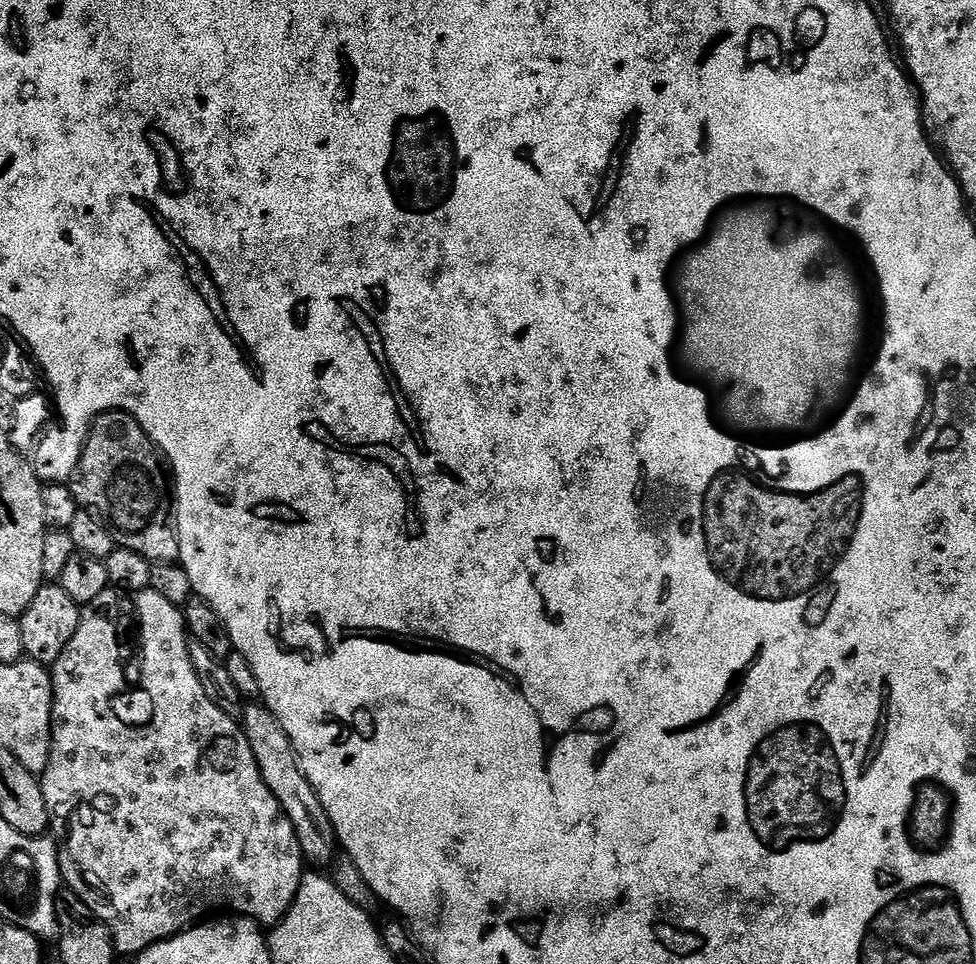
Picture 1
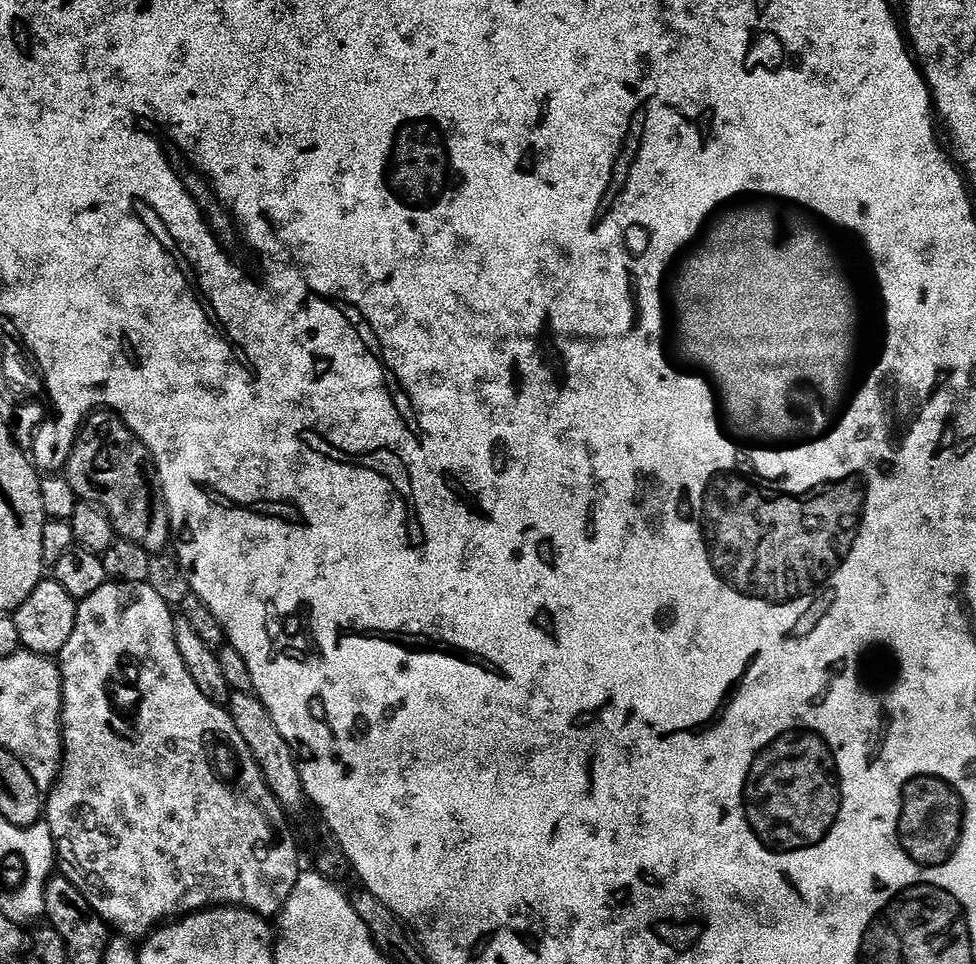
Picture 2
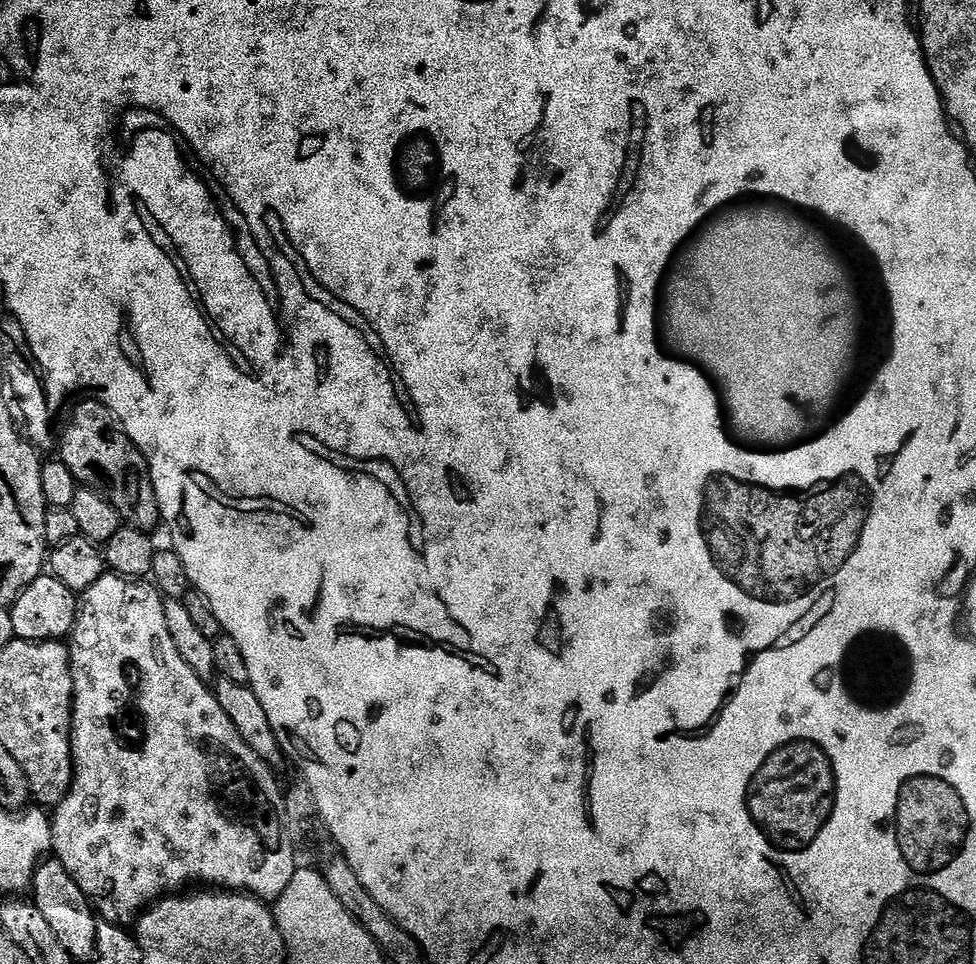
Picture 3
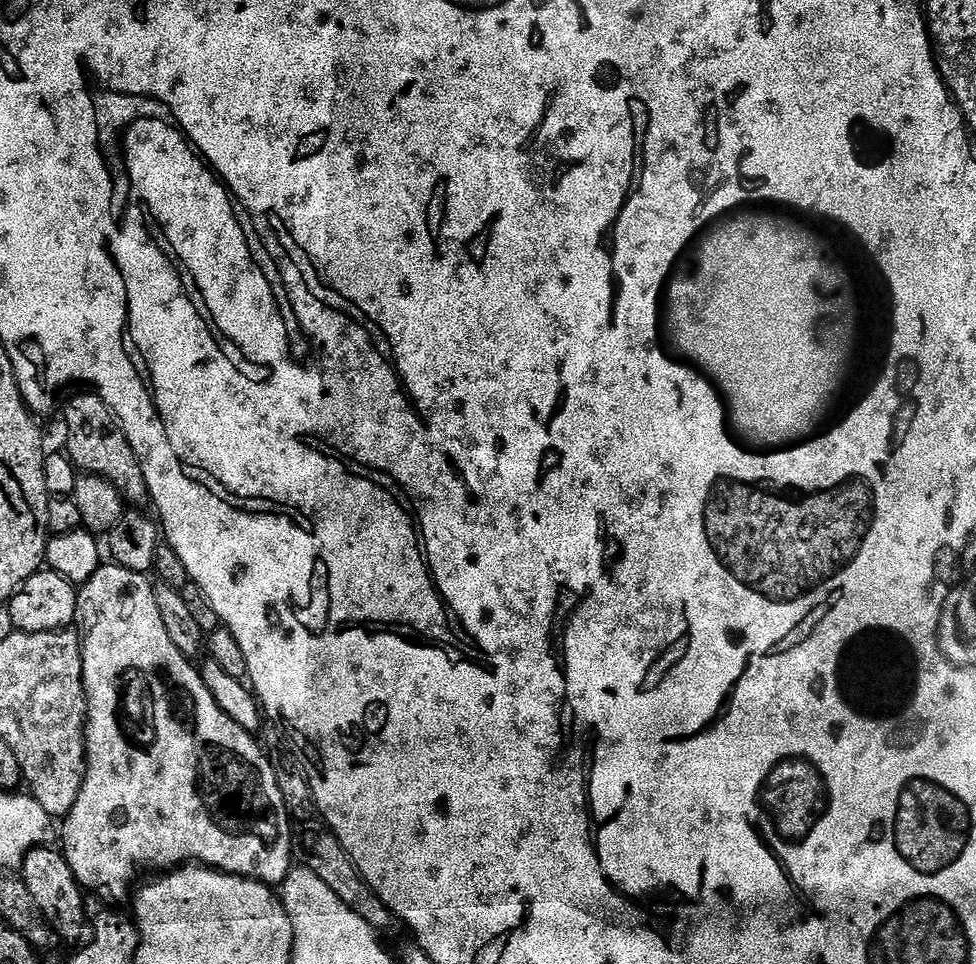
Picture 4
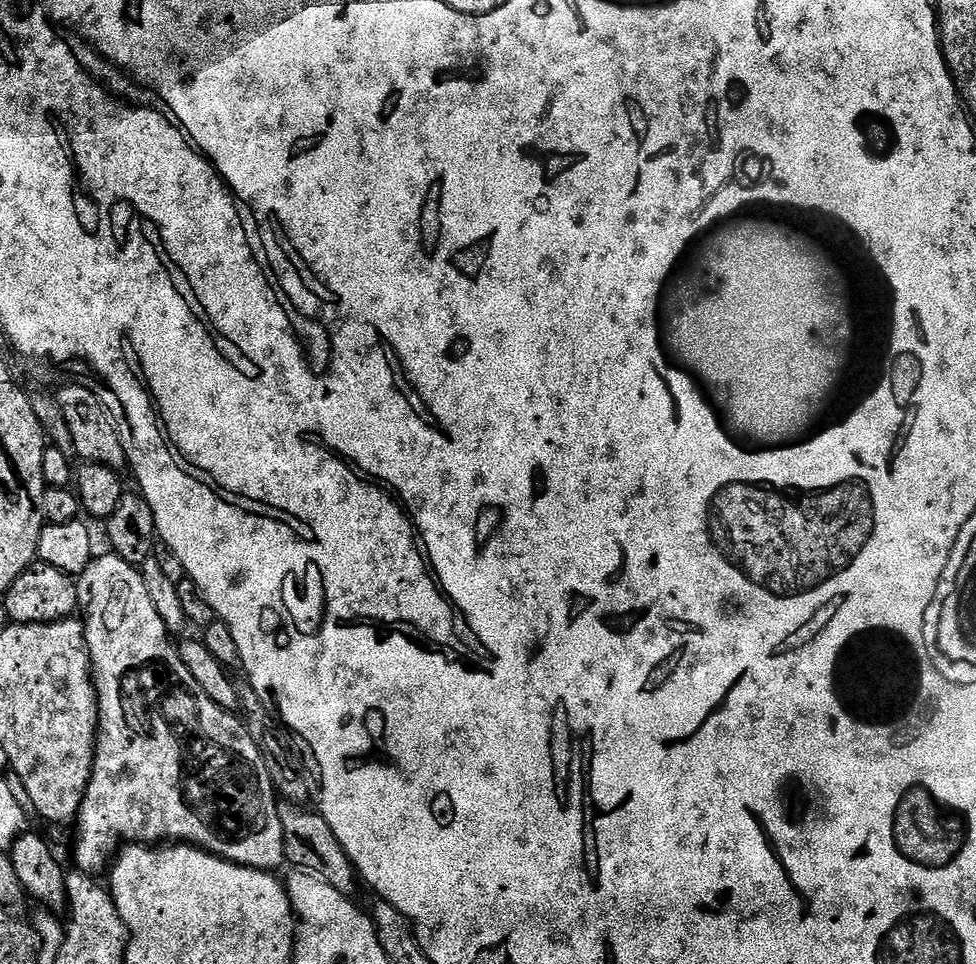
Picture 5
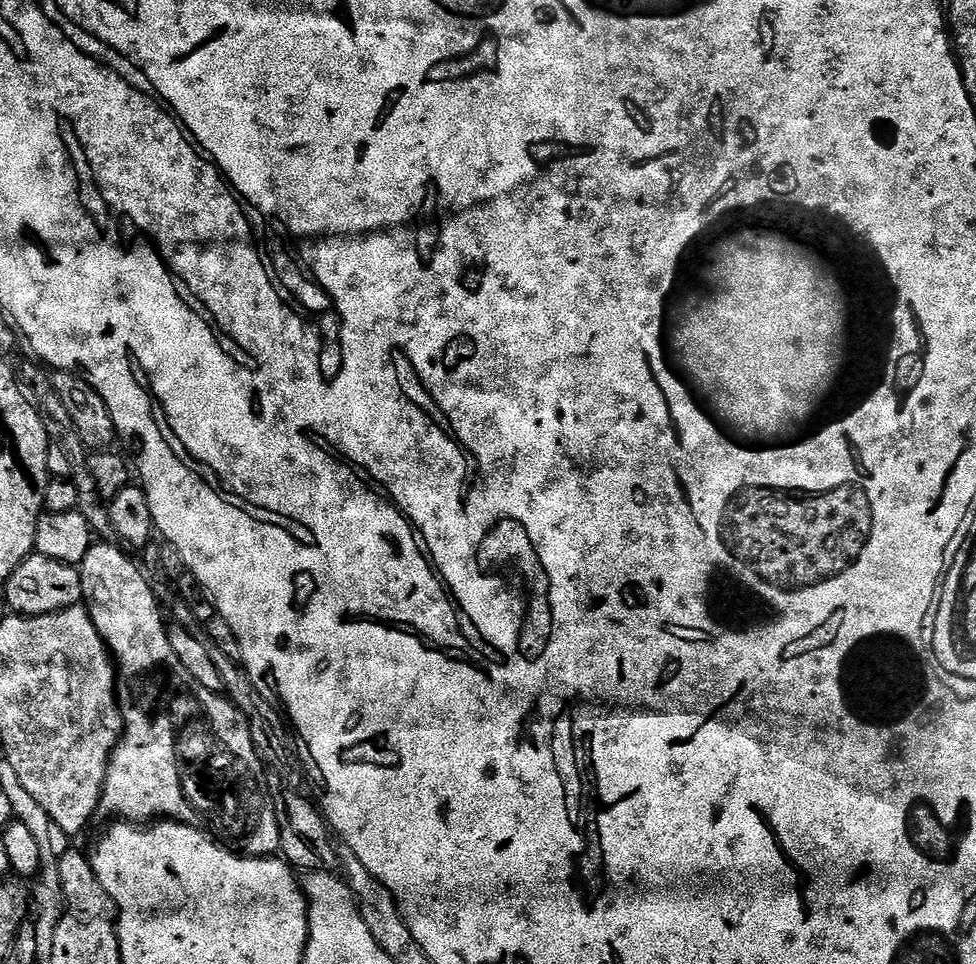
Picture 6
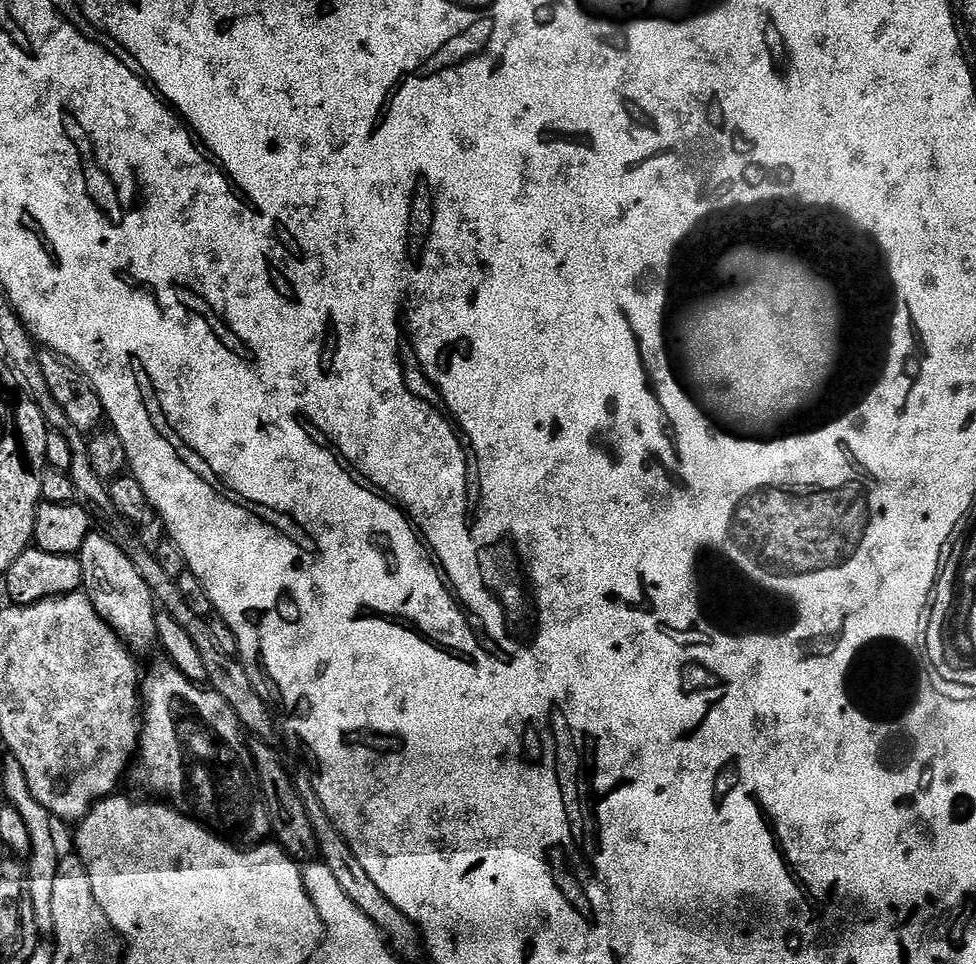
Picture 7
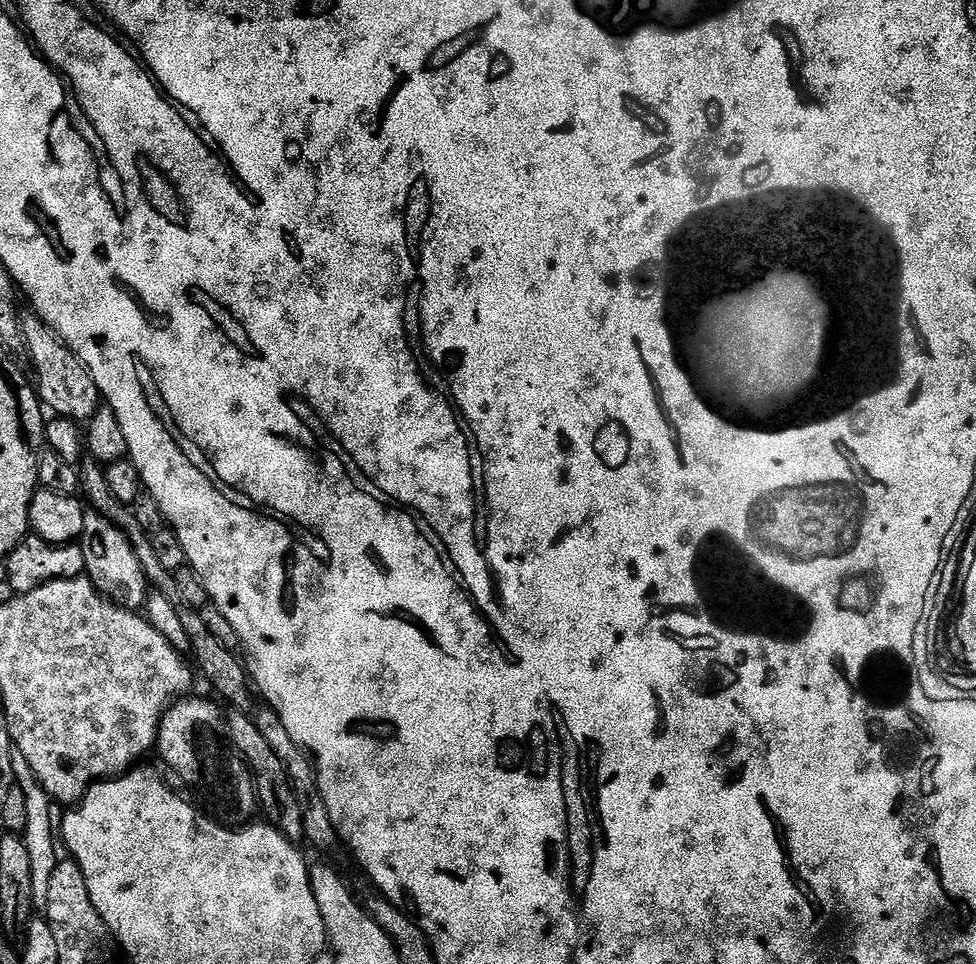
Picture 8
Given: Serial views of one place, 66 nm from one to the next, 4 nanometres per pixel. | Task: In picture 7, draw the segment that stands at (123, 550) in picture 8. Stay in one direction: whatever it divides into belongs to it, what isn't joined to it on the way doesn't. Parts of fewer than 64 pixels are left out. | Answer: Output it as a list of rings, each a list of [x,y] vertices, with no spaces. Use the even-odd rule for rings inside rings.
[[[90,534],[86,538],[86,542],[78,553],[82,566],[84,567],[84,587],[83,591],[90,598],[90,602],[94,606],[94,610],[98,610],[98,614],[105,622],[116,631],[116,635],[124,641],[125,644],[133,649],[148,648],[157,643],[156,639],[156,617],[158,615],[158,604],[153,599],[153,594],[146,582],[143,581],[142,575],[135,569],[135,566],[126,554],[122,552],[103,534]]]

